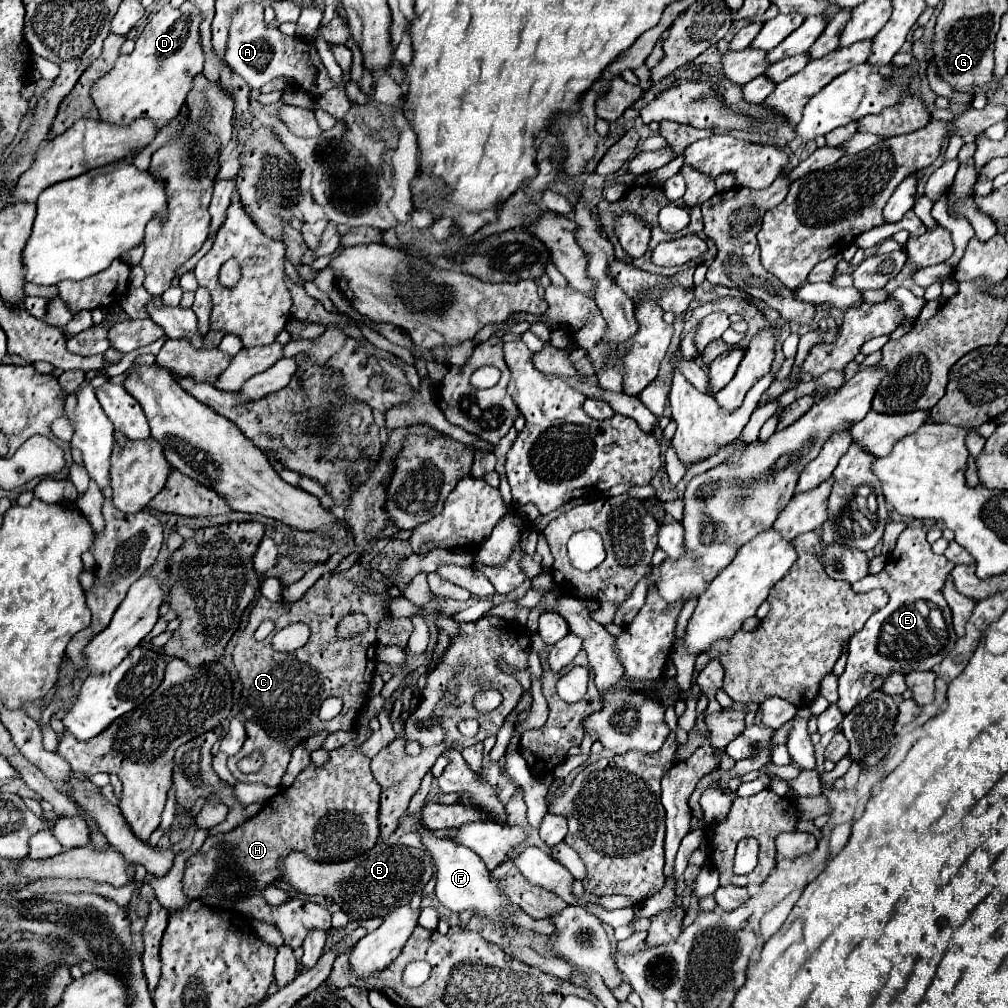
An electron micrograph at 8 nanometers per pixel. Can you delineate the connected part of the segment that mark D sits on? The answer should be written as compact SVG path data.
M185 1L177 9L171 5L161 7L135 41L135 51L121 55L115 67L93 85L91 97L99 109L99 117L115 125L151 117L159 127L177 117L187 93L193 89L193 79L203 71L199 25L201 15L191 1Z

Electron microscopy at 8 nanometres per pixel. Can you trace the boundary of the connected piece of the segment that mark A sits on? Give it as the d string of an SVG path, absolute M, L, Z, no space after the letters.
M251 1L233 13L225 61L231 71L241 75L249 83L249 87L255 89L263 87L279 75L289 77L295 85L299 85L315 99L315 109L325 109L335 119L343 119L347 109L351 107L351 101L345 95L345 85L333 85L329 81L327 69L321 63L315 43L305 43L297 37L283 35L275 27L267 27L263 23L263 5L259 1Z

